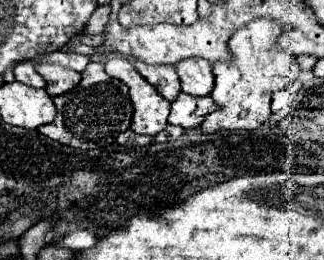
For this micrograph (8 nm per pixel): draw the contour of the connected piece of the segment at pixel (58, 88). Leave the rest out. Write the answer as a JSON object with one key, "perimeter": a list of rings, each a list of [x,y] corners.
{"perimeter":[[[40,63],[36,65],[36,71],[46,79],[46,93],[50,97],[62,95],[66,91],[70,91],[72,87],[78,85],[80,81],[80,73],[62,65],[52,65],[52,63]]]}

